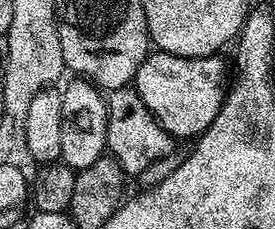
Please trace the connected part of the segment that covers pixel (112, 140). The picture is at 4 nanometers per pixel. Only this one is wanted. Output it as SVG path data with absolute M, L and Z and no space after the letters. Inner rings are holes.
M124 87L110 90L107 102L107 147L106 152L114 157L124 174L136 175L157 159L163 159L176 152L177 141L164 131L155 116L145 107L134 88Z

